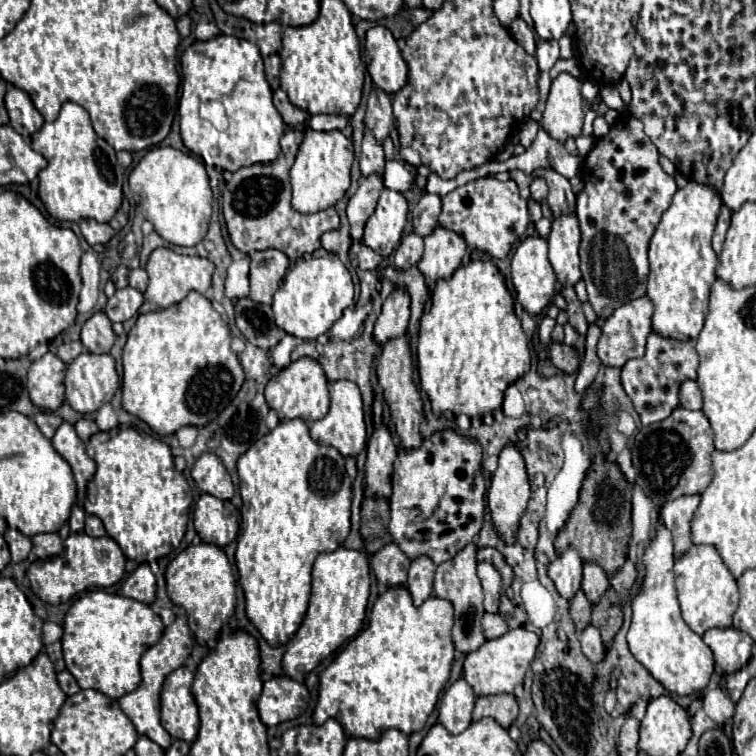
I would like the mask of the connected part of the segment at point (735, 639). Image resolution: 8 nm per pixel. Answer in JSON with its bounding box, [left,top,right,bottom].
[702,627,754,673]

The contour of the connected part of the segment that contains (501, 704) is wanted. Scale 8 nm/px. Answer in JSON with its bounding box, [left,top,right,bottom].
[472,693,518,727]

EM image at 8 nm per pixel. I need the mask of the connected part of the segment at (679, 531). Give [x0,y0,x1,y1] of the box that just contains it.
[660,495,700,557]

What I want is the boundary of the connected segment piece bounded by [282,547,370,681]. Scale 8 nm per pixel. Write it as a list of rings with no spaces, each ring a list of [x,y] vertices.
[[[338,547],[332,553],[320,553],[312,569],[312,595],[306,617],[282,657],[284,675],[302,681],[302,671],[310,673],[322,659],[330,657],[346,641],[356,637],[366,617],[369,595],[370,565],[365,553],[346,547]]]

